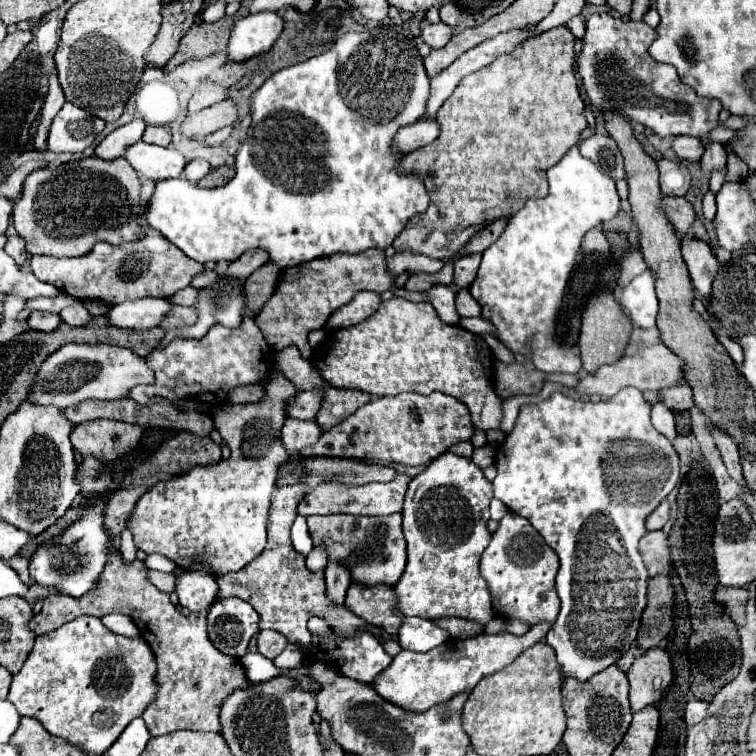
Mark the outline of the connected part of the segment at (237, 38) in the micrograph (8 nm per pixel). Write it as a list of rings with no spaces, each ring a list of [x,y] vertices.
[[[277,12],[249,14],[231,30],[227,58],[231,62],[245,62],[263,52],[269,52],[283,30],[283,18]]]

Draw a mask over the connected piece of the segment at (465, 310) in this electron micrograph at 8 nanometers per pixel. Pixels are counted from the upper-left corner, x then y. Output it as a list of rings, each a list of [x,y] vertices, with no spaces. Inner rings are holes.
[[[459,290],[455,304],[457,304],[457,312],[459,312],[461,318],[481,316],[481,306],[473,300],[473,296],[469,294],[469,290]]]

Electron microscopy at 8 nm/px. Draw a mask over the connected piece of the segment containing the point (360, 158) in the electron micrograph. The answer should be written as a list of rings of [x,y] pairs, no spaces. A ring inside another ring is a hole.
[[[379,26],[373,30],[363,30],[363,32],[347,32],[343,34],[335,46],[331,50],[327,50],[321,56],[309,58],[305,62],[299,62],[295,66],[287,66],[279,72],[275,72],[259,90],[253,92],[251,96],[251,126],[247,130],[247,138],[241,144],[239,152],[235,154],[235,176],[223,186],[223,188],[199,188],[195,184],[191,184],[185,178],[169,178],[165,182],[157,182],[155,192],[149,200],[149,208],[147,208],[147,224],[161,232],[171,244],[175,244],[187,258],[197,260],[197,262],[219,262],[219,260],[227,260],[233,262],[237,260],[243,252],[251,250],[251,248],[265,248],[271,256],[271,260],[279,266],[279,268],[289,268],[289,266],[297,266],[303,262],[311,262],[315,258],[323,258],[323,256],[333,256],[333,254],[359,254],[365,252],[369,248],[385,248],[389,246],[395,236],[405,228],[407,220],[413,218],[413,214],[425,212],[425,208],[429,206],[429,194],[425,192],[421,180],[417,176],[405,176],[399,174],[397,162],[401,160],[401,156],[391,148],[393,136],[397,132],[397,128],[407,126],[417,122],[423,112],[425,112],[425,100],[429,96],[429,82],[427,82],[427,74],[421,62],[421,56],[417,52],[415,46],[415,38],[411,36],[407,26]]]

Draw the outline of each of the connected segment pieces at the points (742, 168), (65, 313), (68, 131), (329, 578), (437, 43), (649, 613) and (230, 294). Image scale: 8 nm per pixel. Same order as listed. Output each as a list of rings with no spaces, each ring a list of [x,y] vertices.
[[[727,151],[727,156],[726,182],[736,182],[745,179],[749,172],[749,168],[745,162],[731,151]]]
[[[75,302],[73,306],[63,308],[63,310],[59,312],[59,316],[61,316],[61,320],[67,322],[69,326],[83,326],[83,324],[87,324],[87,322],[91,320],[91,314],[89,314],[89,312],[85,310],[85,306],[79,304],[79,302]]]
[[[67,102],[49,128],[47,148],[55,154],[83,152],[95,142],[97,134],[101,134],[103,128],[105,122],[101,118],[95,118]]]
[[[327,564],[325,584],[327,584],[327,598],[333,604],[343,604],[347,588],[351,584],[349,572],[345,572],[345,568],[341,568],[341,564]]]
[[[425,22],[423,24],[423,30],[421,30],[421,38],[425,44],[429,44],[431,48],[441,48],[445,46],[453,36],[453,28],[443,24],[443,22],[437,22],[437,24],[431,24],[431,22]]]
[[[667,574],[649,578],[647,606],[641,614],[641,626],[637,632],[637,648],[649,650],[657,646],[673,626],[673,588]]]
[[[219,276],[217,282],[209,288],[201,288],[199,294],[197,294],[197,302],[193,304],[195,312],[197,312],[197,322],[193,326],[185,326],[185,328],[173,328],[173,330],[167,330],[163,340],[157,344],[157,348],[165,348],[171,340],[175,340],[177,336],[181,338],[203,338],[211,326],[215,324],[223,324],[227,328],[237,328],[243,320],[243,314],[245,314],[245,294],[243,294],[243,286],[237,278],[229,278],[229,276]]]

